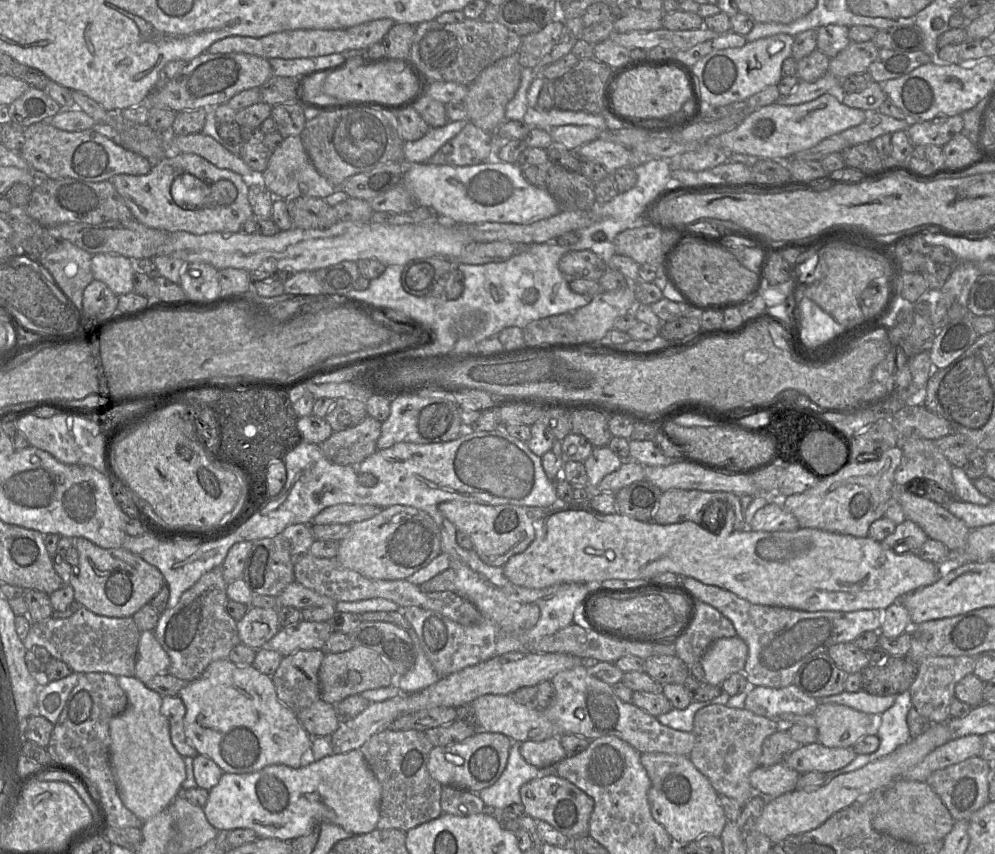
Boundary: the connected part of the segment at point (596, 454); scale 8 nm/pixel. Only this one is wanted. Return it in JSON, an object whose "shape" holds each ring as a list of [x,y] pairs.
{"shape":[[[608,446],[594,447],[589,457],[583,462],[588,477],[587,487],[591,493],[596,491],[606,475],[619,469],[623,461]]]}

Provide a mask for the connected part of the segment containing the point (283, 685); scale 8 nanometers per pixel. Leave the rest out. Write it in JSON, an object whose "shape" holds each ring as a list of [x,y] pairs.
{"shape":[[[320,649],[284,656],[271,677],[279,700],[294,713],[320,699],[318,672],[324,655]]]}

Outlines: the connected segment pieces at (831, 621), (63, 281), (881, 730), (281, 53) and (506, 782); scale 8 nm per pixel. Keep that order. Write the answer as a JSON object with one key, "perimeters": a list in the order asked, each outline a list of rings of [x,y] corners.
{"perimeters":[[[[681,577],[681,582],[696,595],[699,601],[713,606],[733,623],[737,636],[742,638],[748,647],[748,656],[743,673],[752,686],[782,688],[794,684],[795,674],[808,659],[819,653],[827,652],[835,644],[854,642],[864,632],[879,631],[882,623],[882,610],[809,612],[785,607],[765,606],[753,604],[728,590],[704,584],[693,577]]],[[[61,240],[39,258],[42,279],[62,303],[70,303],[81,315],[85,288],[94,280],[88,252]]],[[[909,691],[898,694],[893,705],[877,718],[875,734],[880,739],[878,749],[871,754],[857,755],[847,766],[827,773],[828,781],[841,774],[858,770],[908,743],[912,737],[907,725],[907,714],[912,707]]],[[[390,18],[372,20],[343,29],[297,29],[271,33],[253,38],[248,36],[229,36],[214,42],[207,52],[246,53],[266,59],[316,58],[318,56],[342,53],[352,49],[366,50],[370,45],[381,42],[395,22]]],[[[511,740],[508,762],[500,778],[478,793],[485,806],[503,809],[511,804],[522,804],[520,788],[543,773],[523,759],[520,753],[521,744],[520,741]]]]}

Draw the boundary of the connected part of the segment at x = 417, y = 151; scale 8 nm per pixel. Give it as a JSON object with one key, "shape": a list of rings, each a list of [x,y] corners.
{"shape":[[[467,120],[448,121],[443,127],[430,128],[419,140],[406,141],[403,148],[403,162],[426,163],[450,139],[456,136],[468,123]]]}

